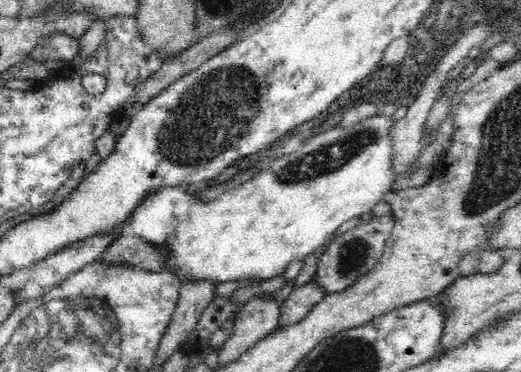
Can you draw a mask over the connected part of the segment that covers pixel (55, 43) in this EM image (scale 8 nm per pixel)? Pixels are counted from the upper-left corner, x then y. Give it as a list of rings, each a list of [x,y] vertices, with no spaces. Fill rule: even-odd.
[[[56,32],[50,38],[42,40],[40,46],[33,48],[29,54],[36,62],[48,62],[48,60],[64,60],[74,63],[79,58],[79,41],[72,40],[68,34]]]

